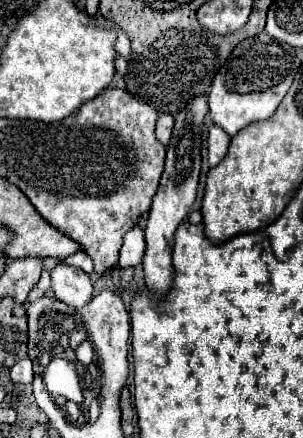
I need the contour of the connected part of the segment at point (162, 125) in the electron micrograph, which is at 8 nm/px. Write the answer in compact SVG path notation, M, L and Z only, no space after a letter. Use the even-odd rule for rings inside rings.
M162 113L156 121L156 137L162 145L166 145L170 141L172 135L172 127L174 127L174 117L170 113Z

